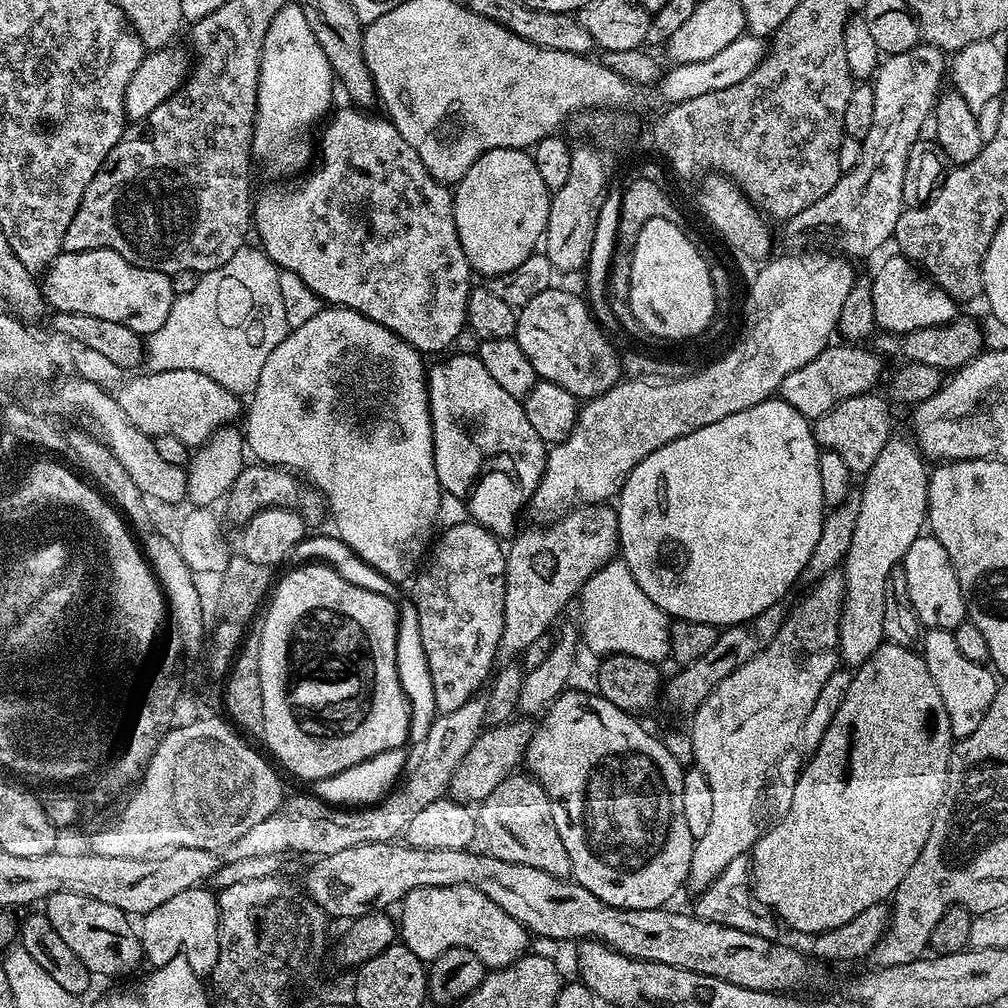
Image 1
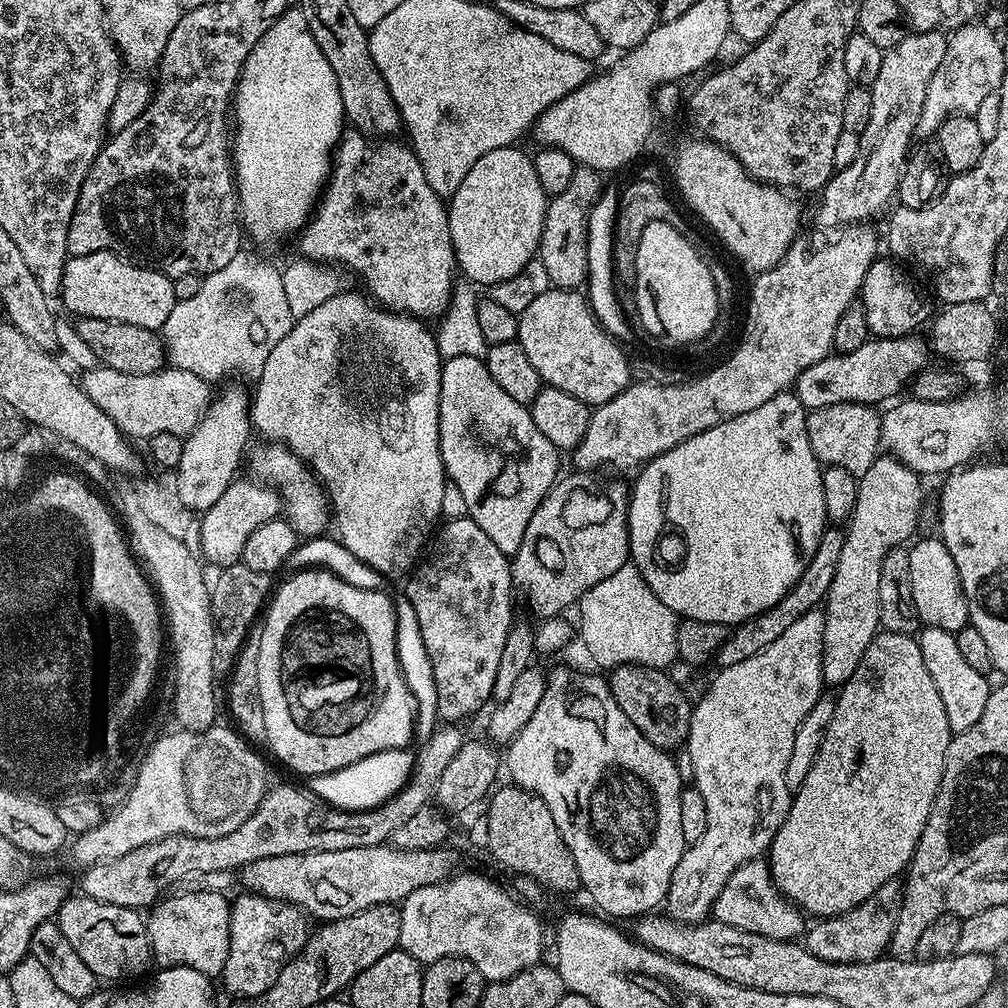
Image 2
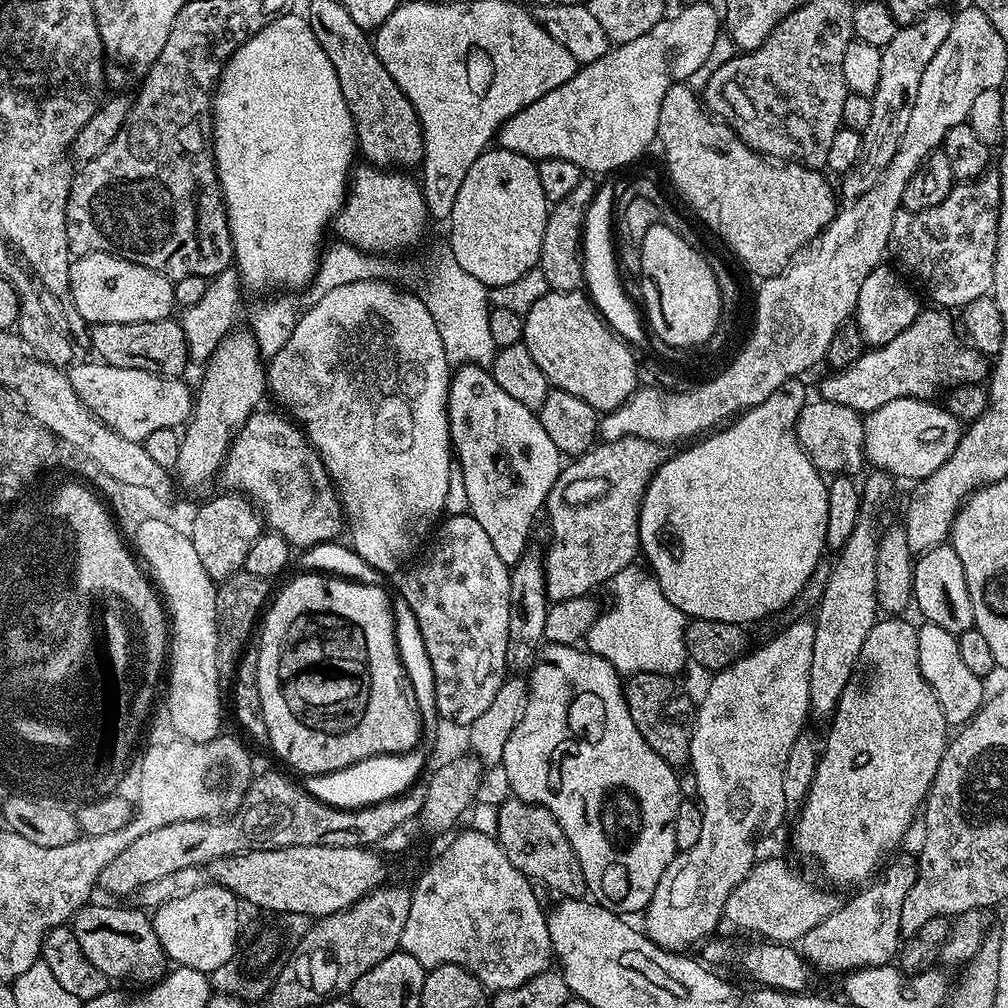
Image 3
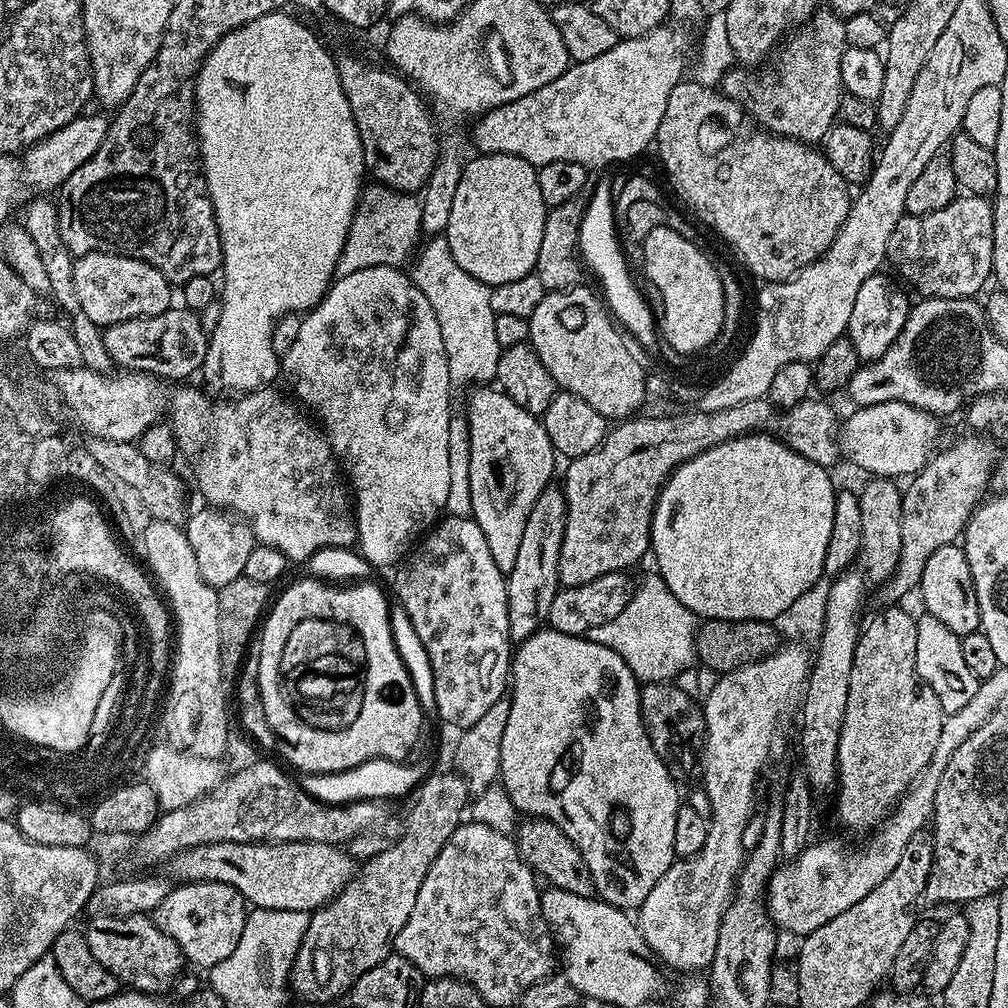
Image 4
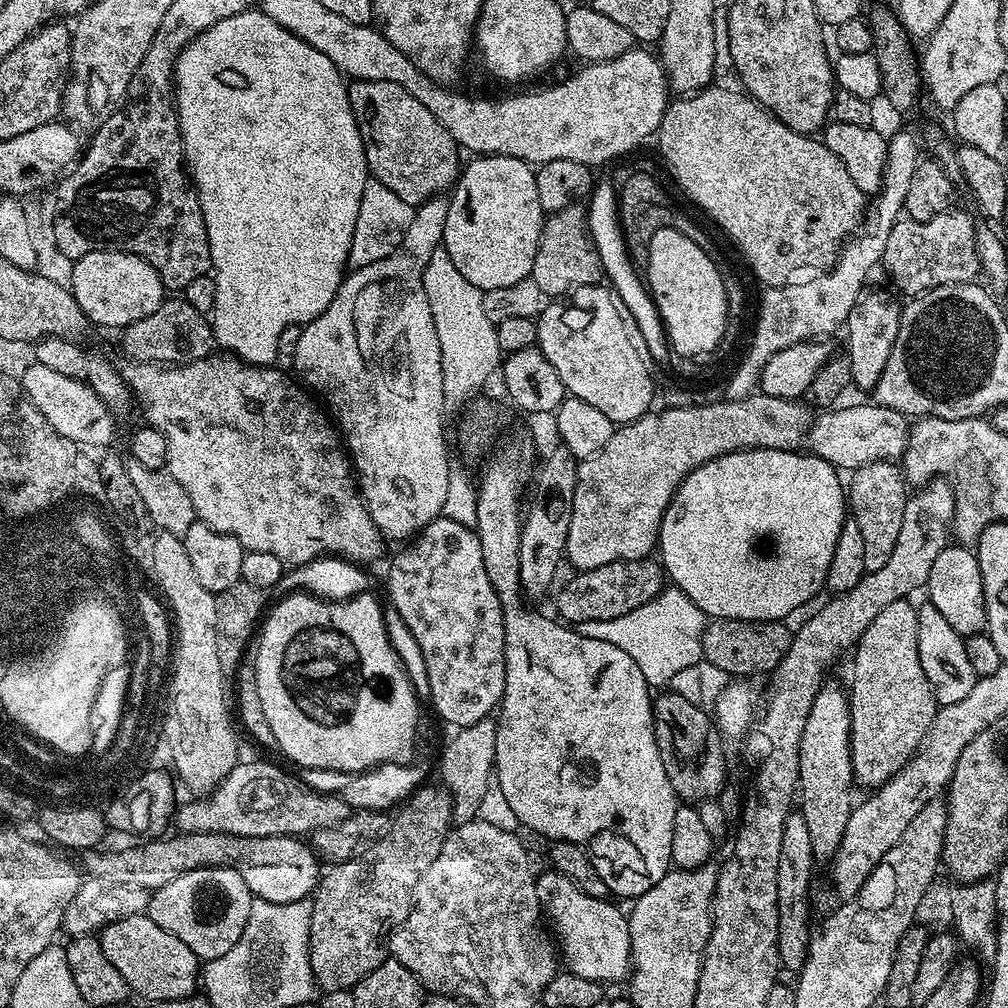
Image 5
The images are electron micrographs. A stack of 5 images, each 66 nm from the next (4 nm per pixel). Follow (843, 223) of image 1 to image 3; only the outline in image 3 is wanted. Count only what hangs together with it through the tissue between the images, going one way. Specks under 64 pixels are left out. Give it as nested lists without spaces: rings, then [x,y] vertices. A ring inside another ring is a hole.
[[[947,7],[931,8],[922,18],[918,18],[912,24],[897,27],[894,38],[890,38],[888,45],[880,49],[882,54],[882,75],[878,78],[878,90],[872,95],[874,110],[870,114],[870,126],[862,134],[862,155],[856,167],[843,173],[844,192],[848,198],[855,198],[866,194],[880,180],[881,174],[890,166],[898,146],[902,142],[902,134],[906,134],[906,126],[910,122],[910,113],[914,111],[914,98],[918,98],[918,86],[922,82],[922,74],[926,66],[930,66],[930,58],[938,54],[938,46],[946,42],[946,34],[950,34],[953,13],[947,12]]]

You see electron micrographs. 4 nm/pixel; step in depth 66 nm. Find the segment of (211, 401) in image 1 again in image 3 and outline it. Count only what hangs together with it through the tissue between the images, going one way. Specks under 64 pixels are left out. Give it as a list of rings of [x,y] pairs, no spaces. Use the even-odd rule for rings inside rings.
[[[103,362],[92,364],[73,363],[66,375],[74,394],[110,430],[122,434],[122,438],[144,441],[153,430],[179,429],[187,425],[194,407],[194,392],[183,384],[183,379],[162,376],[159,372],[130,370],[122,366],[110,366]]]

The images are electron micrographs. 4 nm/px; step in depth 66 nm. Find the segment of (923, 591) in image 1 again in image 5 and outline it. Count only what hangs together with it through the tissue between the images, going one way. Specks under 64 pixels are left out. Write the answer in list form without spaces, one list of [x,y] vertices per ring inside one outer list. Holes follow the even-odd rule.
[[[952,542],[942,550],[942,554],[938,554],[930,570],[930,578],[926,585],[927,592],[927,603],[932,604],[934,610],[939,610],[946,617],[946,622],[950,622],[954,630],[958,630],[960,636],[973,636],[987,629],[982,570],[978,566],[978,558],[971,547]]]

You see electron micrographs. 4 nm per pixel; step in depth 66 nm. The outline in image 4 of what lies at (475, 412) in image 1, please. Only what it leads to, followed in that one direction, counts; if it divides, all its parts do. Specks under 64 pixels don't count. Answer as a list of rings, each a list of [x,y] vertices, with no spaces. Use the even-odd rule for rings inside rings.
[[[476,386],[467,393],[468,437],[470,438],[470,502],[471,519],[482,526],[486,534],[486,546],[490,546],[490,558],[494,558],[498,570],[507,574],[514,570],[514,561],[522,542],[522,529],[526,527],[526,518],[530,518],[530,506],[538,500],[538,494],[553,481],[552,471],[556,468],[558,453],[546,434],[544,421],[518,406],[506,393],[496,386]]]

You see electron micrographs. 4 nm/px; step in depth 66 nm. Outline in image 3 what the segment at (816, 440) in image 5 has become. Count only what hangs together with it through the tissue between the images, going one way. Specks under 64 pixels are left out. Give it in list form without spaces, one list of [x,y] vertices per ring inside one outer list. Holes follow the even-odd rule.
[[[912,396],[894,398],[886,402],[886,406],[878,406],[878,410],[864,416],[864,455],[873,469],[886,472],[897,481],[924,480],[934,474],[934,470],[938,470],[938,466],[942,466],[942,462],[946,462],[950,454],[954,454],[960,442],[961,431],[961,421],[951,416],[947,407],[940,405],[939,408],[932,400],[915,400]]]

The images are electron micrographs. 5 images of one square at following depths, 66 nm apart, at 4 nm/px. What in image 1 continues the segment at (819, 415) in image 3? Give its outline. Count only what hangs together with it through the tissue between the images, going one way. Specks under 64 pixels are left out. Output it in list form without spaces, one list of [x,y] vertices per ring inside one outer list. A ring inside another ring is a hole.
[[[865,394],[846,398],[814,420],[817,445],[821,449],[839,454],[854,474],[863,474],[870,470],[870,466],[874,466],[878,454],[882,454],[882,446],[886,446],[889,436],[894,432],[891,412],[893,409],[883,395],[876,395]]]

